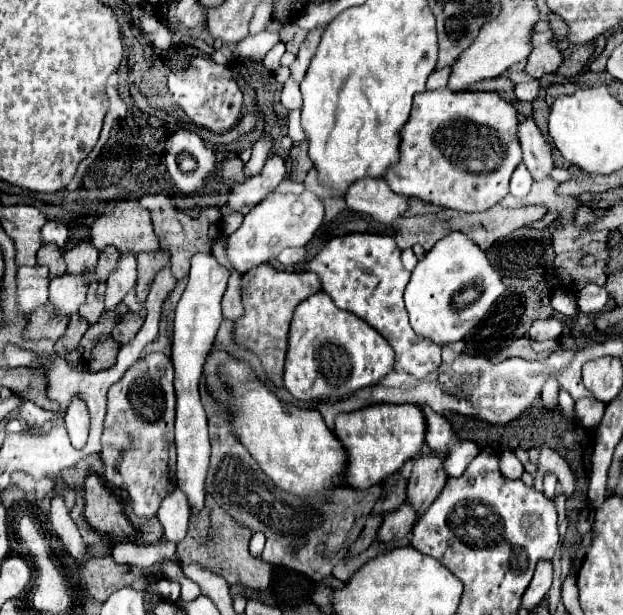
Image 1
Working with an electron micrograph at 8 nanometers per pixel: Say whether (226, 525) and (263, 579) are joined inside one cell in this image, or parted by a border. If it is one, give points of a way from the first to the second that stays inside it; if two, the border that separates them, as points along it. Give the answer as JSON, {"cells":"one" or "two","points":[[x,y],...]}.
{"cells":"one","points":[[261,578]]}

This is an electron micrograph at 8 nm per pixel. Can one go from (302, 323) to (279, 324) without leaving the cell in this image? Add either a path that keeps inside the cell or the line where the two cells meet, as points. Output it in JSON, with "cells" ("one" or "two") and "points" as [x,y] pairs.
{"cells":"two","points":[[284,387],[282,379],[288,333],[293,312],[303,300],[322,291]]}

